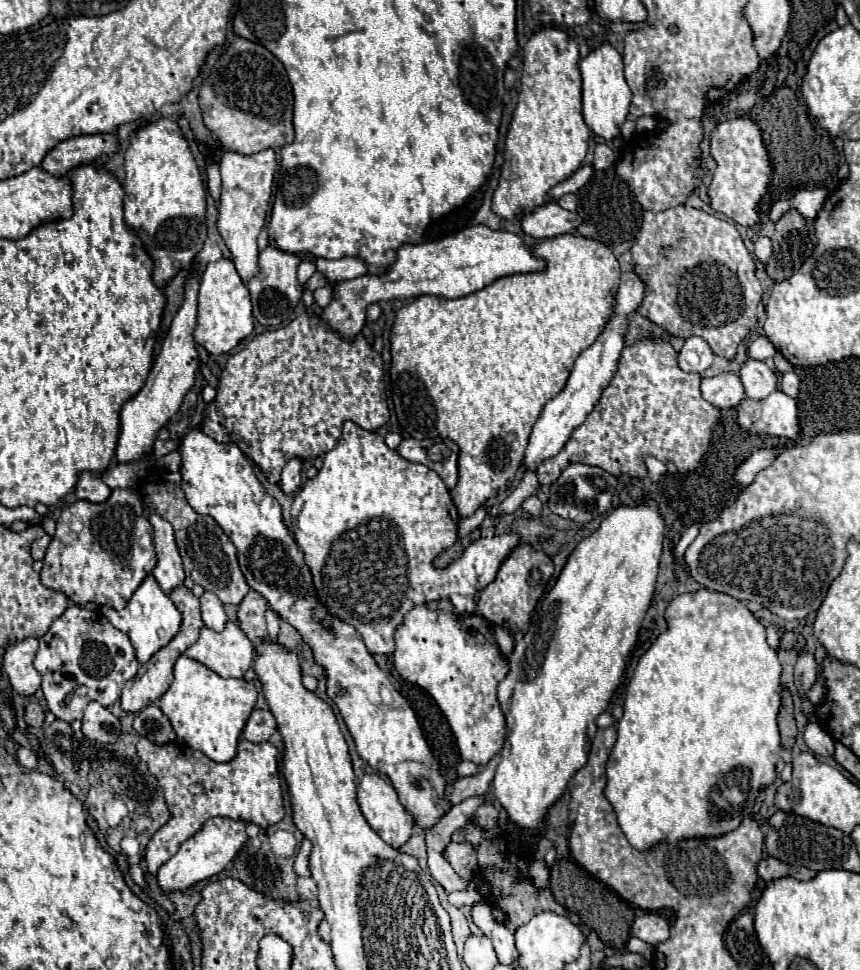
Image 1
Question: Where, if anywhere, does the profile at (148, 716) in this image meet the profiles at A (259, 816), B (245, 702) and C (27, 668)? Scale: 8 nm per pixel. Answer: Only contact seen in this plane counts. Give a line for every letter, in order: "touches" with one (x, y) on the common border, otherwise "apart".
A: touches (156, 744)
B: touches (169, 721)
C: apart

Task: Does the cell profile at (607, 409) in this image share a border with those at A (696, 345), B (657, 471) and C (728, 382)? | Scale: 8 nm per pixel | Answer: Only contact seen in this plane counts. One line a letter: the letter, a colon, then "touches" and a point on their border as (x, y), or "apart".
A: touches (681, 368)
B: touches (653, 456)
C: touches (705, 398)

